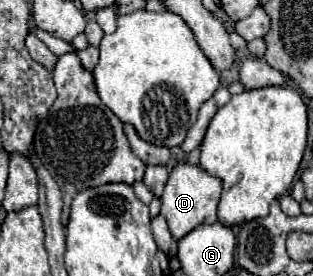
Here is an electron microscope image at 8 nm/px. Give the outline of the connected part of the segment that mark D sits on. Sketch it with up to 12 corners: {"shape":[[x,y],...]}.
{"shape":[[178,164],[160,214],[172,238],[218,220],[222,182]]}

